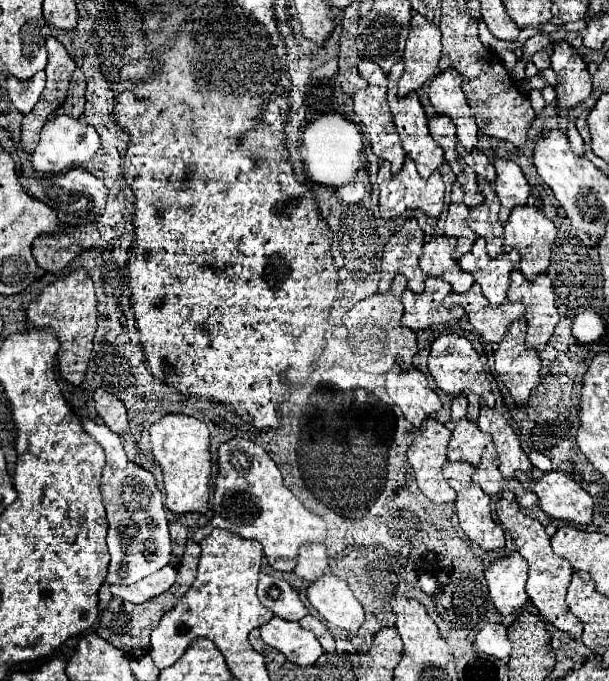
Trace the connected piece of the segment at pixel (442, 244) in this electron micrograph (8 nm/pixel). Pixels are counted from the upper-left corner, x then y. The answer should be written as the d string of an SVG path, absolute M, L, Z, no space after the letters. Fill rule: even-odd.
M432 238L424 244L420 256L420 268L428 276L442 278L452 284L452 292L466 292L474 278L472 274L458 268L458 262L452 258L452 250L456 248L456 238Z

